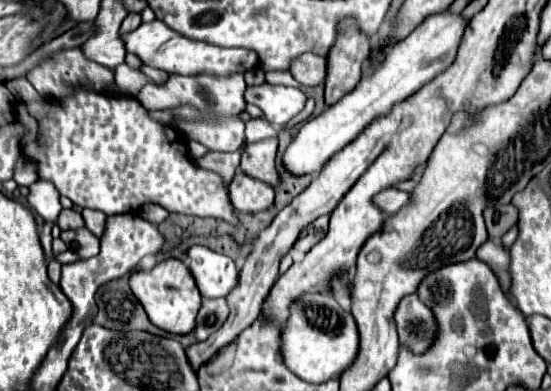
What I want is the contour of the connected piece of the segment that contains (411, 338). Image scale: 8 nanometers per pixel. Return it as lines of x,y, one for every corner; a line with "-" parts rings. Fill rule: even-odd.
407,294
401,298
395,310
395,324
399,344
413,354
425,354
435,344
439,334
433,310
423,304
417,294

